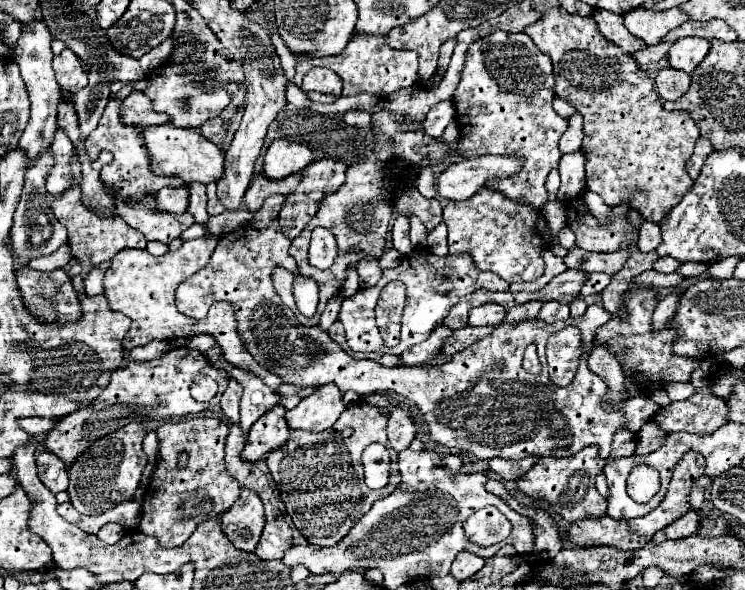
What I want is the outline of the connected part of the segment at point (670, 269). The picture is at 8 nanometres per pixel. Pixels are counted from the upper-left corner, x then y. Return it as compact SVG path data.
M660 257L654 263L654 271L658 271L658 273L674 273L678 267L680 267L680 263L672 257Z

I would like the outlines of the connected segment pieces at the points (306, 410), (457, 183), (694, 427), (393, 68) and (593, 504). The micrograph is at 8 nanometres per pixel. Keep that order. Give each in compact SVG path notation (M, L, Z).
M328 383L290 409L286 413L286 421L292 429L324 431L336 423L344 409L346 405L342 401L342 391L334 383Z
M482 155L468 157L456 163L450 163L438 175L436 191L440 197L450 201L464 201L472 197L478 189L484 187L488 177L508 177L520 169L522 161L508 155Z
M702 369L692 371L690 383L696 387L696 395L684 401L672 401L670 411L656 411L654 421L666 431L688 431L688 433L712 433L726 423L726 403L716 399L708 391L708 377Z
M354 35L348 47L340 55L328 55L328 57L296 55L296 75L292 83L296 83L296 87L302 87L304 75L316 65L328 67L340 75L343 81L343 96L368 91L384 99L386 95L398 91L400 87L410 87L418 81L418 55L414 51L394 51L392 47L388 47L384 35Z
M592 445L578 451L578 455L570 455L564 459L538 459L538 463L524 477L518 479L518 489L530 497L548 501L570 523L584 517L602 517L606 515L606 499L596 491L594 477L604 469L608 459L602 459L598 451L600 447Z

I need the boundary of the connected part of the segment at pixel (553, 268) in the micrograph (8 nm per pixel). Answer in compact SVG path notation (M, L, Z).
M542 247L542 257L546 261L546 271L542 277L538 277L538 287L514 287L514 291L538 291L538 289L546 287L552 277L560 275L566 269L564 261L560 257L556 257L548 247Z

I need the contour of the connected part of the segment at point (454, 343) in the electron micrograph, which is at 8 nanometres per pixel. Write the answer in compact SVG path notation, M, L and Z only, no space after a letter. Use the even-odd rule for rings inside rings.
M466 325L466 327L462 327L462 329L456 329L456 331L448 337L448 343L444 343L442 353L444 353L444 355L454 355L454 353L466 349L468 345L472 345L472 341L476 343L478 339L482 339L482 335L488 335L488 333L492 333L492 329L488 329L488 327L480 329L480 327Z

